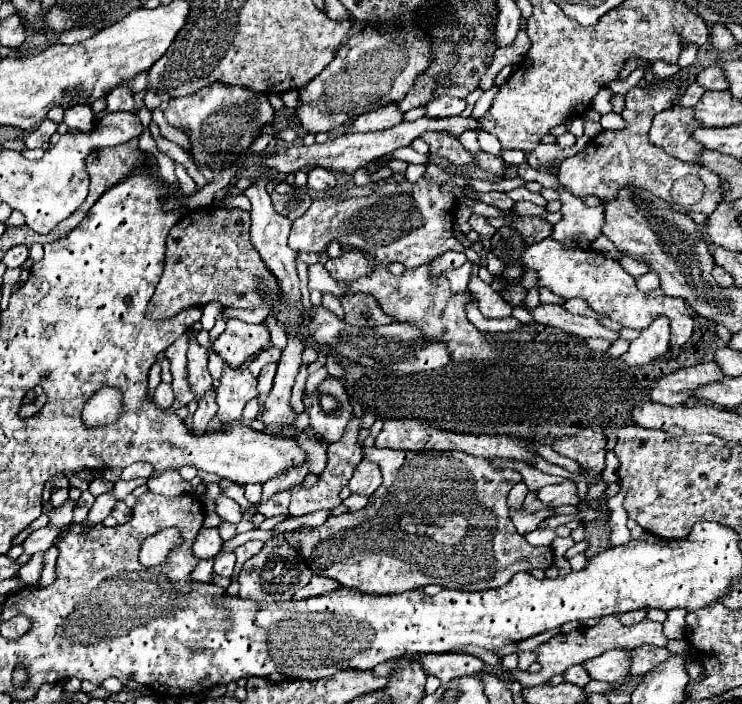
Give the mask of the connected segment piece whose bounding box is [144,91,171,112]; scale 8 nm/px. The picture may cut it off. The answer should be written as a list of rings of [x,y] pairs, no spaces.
[[[147,91],[144,97],[145,107],[152,112],[155,108],[159,108],[160,104],[163,101],[169,101],[171,96],[169,94],[164,93],[161,96],[156,95],[153,92]]]

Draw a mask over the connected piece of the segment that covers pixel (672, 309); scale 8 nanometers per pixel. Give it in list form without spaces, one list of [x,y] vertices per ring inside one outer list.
[[[545,238],[537,244],[531,244],[521,258],[525,270],[533,268],[539,274],[538,289],[549,288],[564,299],[583,298],[595,312],[609,316],[611,320],[643,330],[655,316],[665,314],[671,320],[671,346],[683,346],[693,332],[693,316],[687,308],[687,302],[667,296],[663,290],[641,292],[635,286],[635,278],[627,274],[617,260],[611,260],[595,250],[581,248],[565,248],[553,238]]]

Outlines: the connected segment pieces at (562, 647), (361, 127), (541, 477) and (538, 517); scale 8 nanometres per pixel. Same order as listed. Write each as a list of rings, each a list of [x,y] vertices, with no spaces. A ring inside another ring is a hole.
[[[605,616],[601,618],[601,622],[591,626],[591,628],[577,628],[569,634],[557,634],[551,640],[547,640],[545,644],[539,646],[539,662],[541,662],[541,670],[536,673],[527,673],[521,671],[513,671],[512,675],[518,680],[523,687],[535,686],[547,682],[551,676],[555,674],[563,674],[569,666],[579,664],[579,662],[587,662],[595,656],[599,656],[605,650],[613,650],[613,648],[637,648],[643,644],[655,644],[658,647],[665,647],[668,639],[663,634],[663,624],[653,622],[651,620],[642,620],[641,622],[626,626],[621,624],[617,618]]]
[[[395,104],[383,106],[379,110],[373,112],[365,112],[361,116],[357,116],[349,126],[347,126],[347,134],[351,132],[375,132],[375,130],[385,130],[391,128],[395,124],[401,122],[401,110]]]
[[[493,460],[491,464],[494,467],[510,468],[517,470],[521,475],[523,482],[526,484],[528,492],[542,488],[545,485],[554,484],[554,482],[561,482],[562,477],[548,475],[522,462],[515,462],[515,460]]]
[[[521,508],[519,512],[511,512],[511,520],[513,520],[517,532],[523,534],[523,536],[529,534],[529,532],[533,532],[533,530],[537,530],[539,522],[543,522],[549,516],[551,516],[551,510],[539,510],[539,512],[533,512],[533,514],[527,514]]]

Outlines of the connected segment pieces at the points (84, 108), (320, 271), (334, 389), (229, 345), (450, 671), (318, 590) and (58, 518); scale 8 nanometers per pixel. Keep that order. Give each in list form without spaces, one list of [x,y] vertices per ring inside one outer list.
[[[77,104],[75,108],[69,108],[65,110],[65,124],[69,128],[79,128],[79,130],[91,130],[91,124],[93,124],[93,112],[87,104]]]
[[[311,264],[309,266],[309,290],[319,290],[319,292],[331,292],[337,298],[341,298],[349,288],[345,284],[337,284],[327,270],[323,268],[323,264]]]
[[[327,378],[317,394],[307,394],[303,398],[303,404],[311,416],[311,426],[327,444],[335,444],[335,440],[343,438],[343,432],[353,418],[353,406],[339,380]]]
[[[231,318],[227,320],[225,332],[213,342],[213,352],[217,352],[229,368],[239,368],[251,354],[257,354],[269,342],[271,336],[265,324],[247,324]]]
[[[445,652],[443,656],[419,656],[417,662],[423,666],[427,676],[437,676],[441,684],[483,670],[483,662],[477,656],[455,654],[455,652]]]
[[[313,576],[311,582],[307,586],[303,586],[301,590],[295,592],[295,600],[303,600],[303,598],[311,598],[311,596],[321,596],[321,594],[327,594],[327,592],[333,592],[337,590],[339,584],[335,584],[335,580],[331,578],[325,578],[325,576]]]
[[[67,500],[63,502],[59,508],[53,508],[49,512],[49,528],[65,528],[67,524],[73,522],[73,508],[75,508],[75,502]]]

